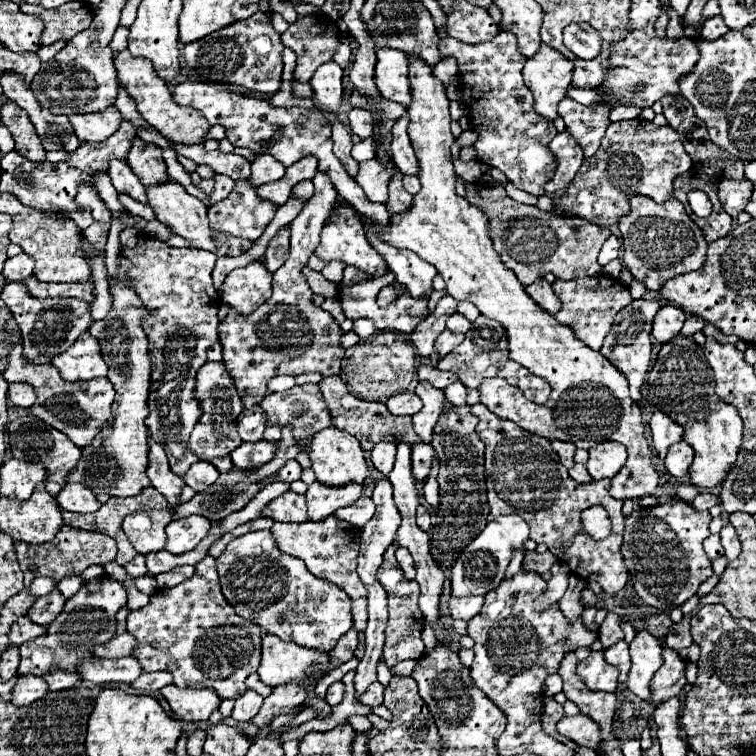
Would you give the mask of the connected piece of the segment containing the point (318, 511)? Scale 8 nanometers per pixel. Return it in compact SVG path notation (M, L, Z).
M311 483L305 497L309 507L309 519L319 521L335 513L339 507L347 507L355 503L363 493L363 485L347 483L343 487L327 487L325 483Z

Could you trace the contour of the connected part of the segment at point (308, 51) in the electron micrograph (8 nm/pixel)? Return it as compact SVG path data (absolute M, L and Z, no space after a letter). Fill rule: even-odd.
M305 15L289 25L281 39L297 55L293 73L297 81L309 81L319 65L333 59L341 43L339 35L337 25L323 15Z

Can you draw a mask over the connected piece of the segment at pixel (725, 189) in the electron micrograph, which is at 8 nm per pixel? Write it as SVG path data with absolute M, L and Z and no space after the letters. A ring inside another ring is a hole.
M723 179L719 183L719 201L723 203L723 209L735 219L751 199L753 183L751 181L733 181L733 179Z

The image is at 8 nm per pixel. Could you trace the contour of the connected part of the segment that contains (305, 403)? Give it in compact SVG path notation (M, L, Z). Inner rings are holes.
M295 385L287 391L279 391L279 393L269 393L263 397L261 401L261 407L263 411L267 413L267 425L293 425L295 427L295 439L303 439L303 451L309 451L309 439L331 425L331 415L329 415L329 409L323 401L323 395L319 391L317 385Z

